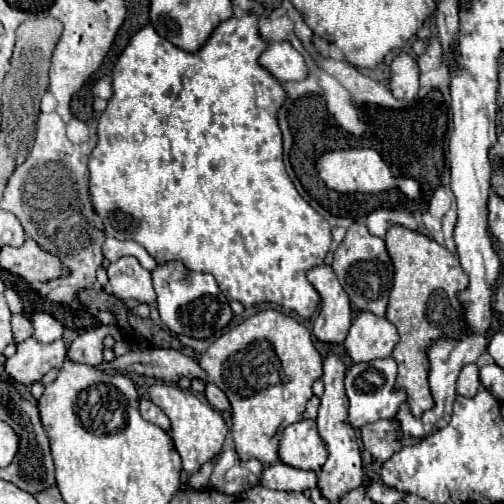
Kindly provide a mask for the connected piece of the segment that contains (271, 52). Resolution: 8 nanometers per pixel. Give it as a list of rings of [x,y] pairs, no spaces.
[[[269,42],[259,56],[259,64],[279,82],[303,80],[307,76],[303,56],[289,42]]]

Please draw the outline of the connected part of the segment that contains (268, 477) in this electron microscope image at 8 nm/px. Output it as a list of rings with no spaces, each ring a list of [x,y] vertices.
[[[277,462],[277,464],[269,466],[269,468],[265,468],[261,484],[265,488],[273,488],[273,490],[303,492],[303,490],[309,490],[309,488],[317,486],[317,472],[297,470],[293,466]]]

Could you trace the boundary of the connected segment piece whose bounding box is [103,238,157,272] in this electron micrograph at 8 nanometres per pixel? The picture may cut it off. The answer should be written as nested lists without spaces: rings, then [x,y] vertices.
[[[105,238],[103,242],[103,256],[111,262],[123,258],[123,256],[135,256],[141,266],[149,272],[155,270],[157,262],[147,254],[147,250],[143,246],[137,246],[137,242],[129,242],[129,240],[117,240],[117,238]]]

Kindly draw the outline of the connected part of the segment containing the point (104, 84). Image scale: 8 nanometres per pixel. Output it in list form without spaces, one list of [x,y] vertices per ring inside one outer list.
[[[97,80],[95,84],[93,84],[93,94],[95,96],[99,96],[99,98],[103,98],[103,100],[109,100],[111,96],[113,96],[113,90],[111,90],[111,82],[109,80]]]

